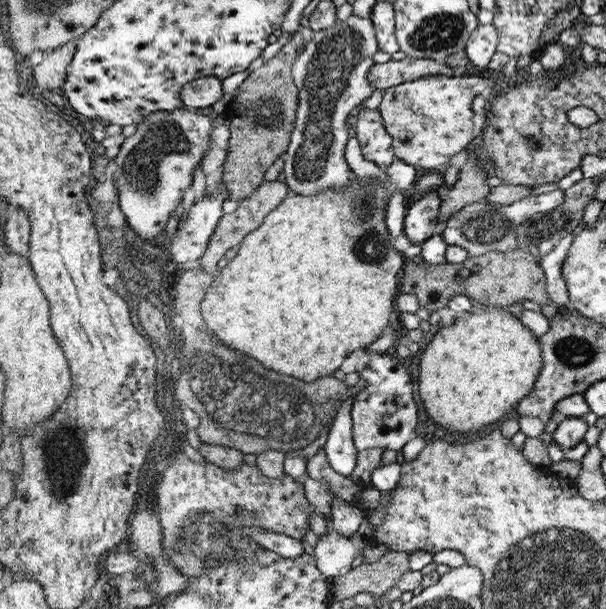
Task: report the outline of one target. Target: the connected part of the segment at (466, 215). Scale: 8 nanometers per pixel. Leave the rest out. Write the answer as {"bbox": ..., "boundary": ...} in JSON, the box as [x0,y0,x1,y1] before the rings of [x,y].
{"bbox":[438,188,565,257],"boundary":[[[557,188],[550,192],[540,193],[539,195],[530,194],[523,197],[521,201],[509,203],[509,205],[491,205],[486,198],[463,207],[461,211],[457,211],[453,217],[449,217],[442,228],[438,229],[441,237],[447,245],[459,245],[469,250],[469,257],[481,256],[489,251],[507,252],[517,248],[517,233],[514,229],[517,225],[534,217],[536,213],[548,212],[555,209],[565,201],[565,191]]]}

